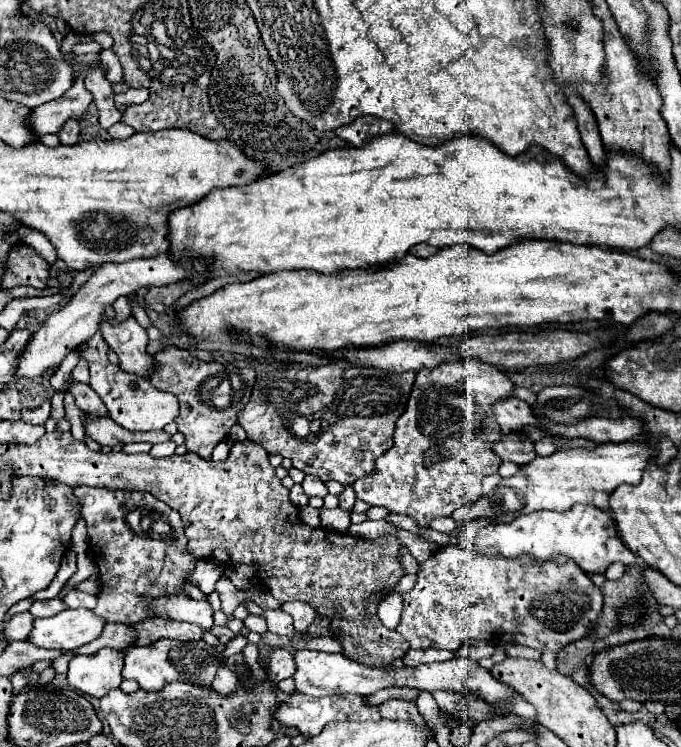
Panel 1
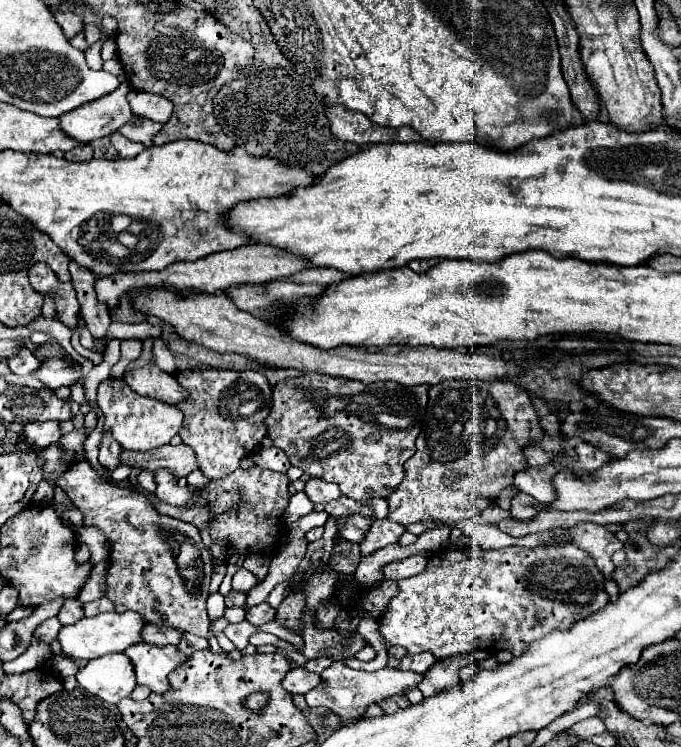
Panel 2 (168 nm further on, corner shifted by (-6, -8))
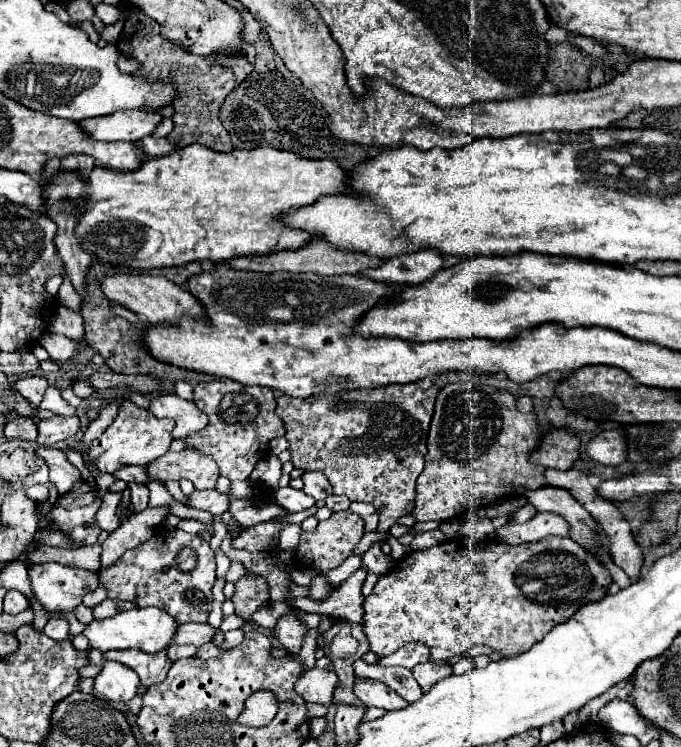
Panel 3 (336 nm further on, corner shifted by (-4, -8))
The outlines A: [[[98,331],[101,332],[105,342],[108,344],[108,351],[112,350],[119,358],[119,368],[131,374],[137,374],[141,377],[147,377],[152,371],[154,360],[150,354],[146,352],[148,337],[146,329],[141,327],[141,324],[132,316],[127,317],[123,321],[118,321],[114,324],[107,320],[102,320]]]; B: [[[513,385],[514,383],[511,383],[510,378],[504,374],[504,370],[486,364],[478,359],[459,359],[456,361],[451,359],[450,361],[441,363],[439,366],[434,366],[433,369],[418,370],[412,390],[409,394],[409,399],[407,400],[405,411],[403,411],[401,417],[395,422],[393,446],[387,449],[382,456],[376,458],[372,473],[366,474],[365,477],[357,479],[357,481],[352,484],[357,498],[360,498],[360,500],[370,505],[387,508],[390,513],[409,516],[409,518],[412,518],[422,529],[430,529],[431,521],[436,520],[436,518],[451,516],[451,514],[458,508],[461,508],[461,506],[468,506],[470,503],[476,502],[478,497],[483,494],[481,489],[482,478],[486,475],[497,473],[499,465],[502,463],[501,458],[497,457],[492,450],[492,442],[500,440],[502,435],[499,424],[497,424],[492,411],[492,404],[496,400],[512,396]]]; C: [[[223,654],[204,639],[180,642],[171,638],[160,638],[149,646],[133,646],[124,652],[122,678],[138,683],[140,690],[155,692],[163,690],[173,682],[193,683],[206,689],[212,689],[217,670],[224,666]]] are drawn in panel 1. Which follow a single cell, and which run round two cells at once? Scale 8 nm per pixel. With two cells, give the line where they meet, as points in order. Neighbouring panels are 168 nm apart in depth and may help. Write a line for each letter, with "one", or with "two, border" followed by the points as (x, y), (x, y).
A: one
B: one
C: one

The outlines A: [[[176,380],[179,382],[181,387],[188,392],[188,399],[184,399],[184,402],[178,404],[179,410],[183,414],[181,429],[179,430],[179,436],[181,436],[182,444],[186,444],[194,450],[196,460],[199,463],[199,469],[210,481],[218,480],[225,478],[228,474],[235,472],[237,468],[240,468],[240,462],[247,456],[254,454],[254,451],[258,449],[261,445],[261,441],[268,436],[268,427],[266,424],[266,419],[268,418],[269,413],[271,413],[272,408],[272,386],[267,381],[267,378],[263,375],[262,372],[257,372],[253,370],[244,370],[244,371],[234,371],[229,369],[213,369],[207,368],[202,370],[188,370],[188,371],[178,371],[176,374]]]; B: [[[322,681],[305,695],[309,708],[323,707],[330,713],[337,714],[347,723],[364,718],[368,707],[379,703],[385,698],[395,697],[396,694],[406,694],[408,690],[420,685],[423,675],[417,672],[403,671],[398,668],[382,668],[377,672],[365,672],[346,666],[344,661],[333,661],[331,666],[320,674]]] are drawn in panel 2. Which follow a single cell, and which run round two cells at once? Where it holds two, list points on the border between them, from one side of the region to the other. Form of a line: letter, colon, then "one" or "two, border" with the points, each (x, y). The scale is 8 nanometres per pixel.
A: one
B: one

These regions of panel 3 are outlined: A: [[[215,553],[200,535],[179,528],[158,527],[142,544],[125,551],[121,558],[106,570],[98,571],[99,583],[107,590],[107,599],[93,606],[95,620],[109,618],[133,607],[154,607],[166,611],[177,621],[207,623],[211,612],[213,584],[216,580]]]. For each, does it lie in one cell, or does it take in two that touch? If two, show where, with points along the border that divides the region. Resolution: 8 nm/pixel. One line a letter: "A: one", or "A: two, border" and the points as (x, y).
A: two, border (108, 597), (128, 600), (134, 606)

